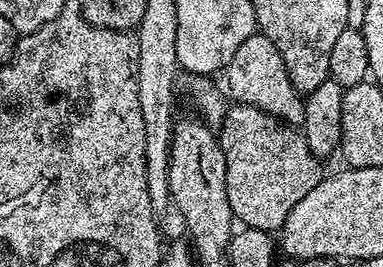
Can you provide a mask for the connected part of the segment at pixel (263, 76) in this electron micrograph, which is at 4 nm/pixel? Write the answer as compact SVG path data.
M256 31L252 37L245 39L241 47L233 55L225 70L227 76L226 92L232 102L257 107L269 115L273 115L284 125L302 126L305 117L304 94L296 91L293 83L289 83L289 71L285 71L285 59L281 59L281 51L269 43L264 33Z

